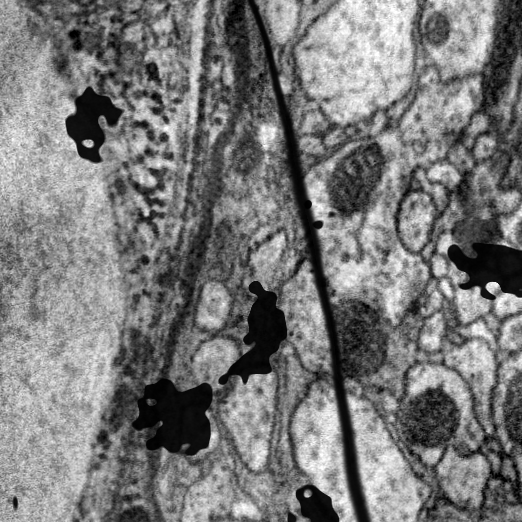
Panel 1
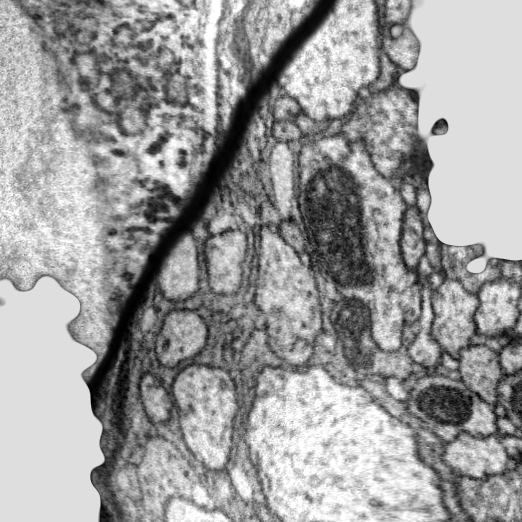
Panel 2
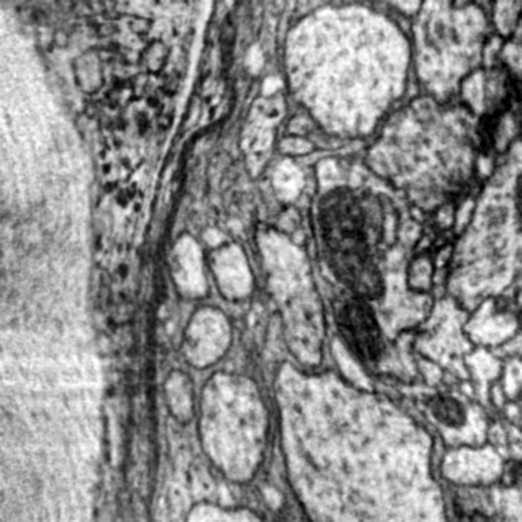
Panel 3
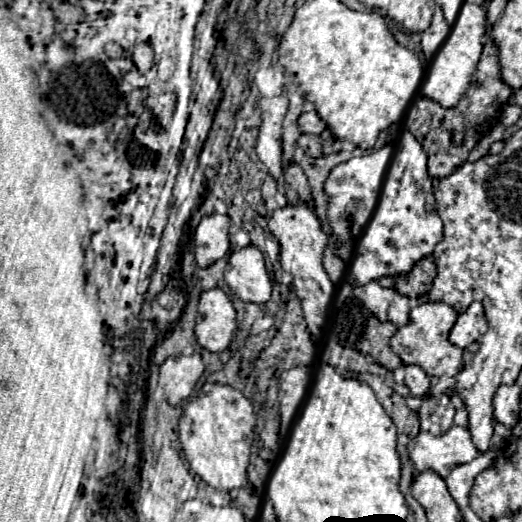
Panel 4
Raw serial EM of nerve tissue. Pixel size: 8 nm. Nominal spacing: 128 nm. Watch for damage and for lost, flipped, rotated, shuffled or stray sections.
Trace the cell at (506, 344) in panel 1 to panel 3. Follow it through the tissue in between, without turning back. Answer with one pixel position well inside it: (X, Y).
(516, 371)

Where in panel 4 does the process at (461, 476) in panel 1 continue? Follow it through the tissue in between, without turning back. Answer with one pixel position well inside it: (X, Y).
(429, 452)

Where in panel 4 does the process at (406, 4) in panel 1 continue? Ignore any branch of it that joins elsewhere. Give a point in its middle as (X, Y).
(347, 63)

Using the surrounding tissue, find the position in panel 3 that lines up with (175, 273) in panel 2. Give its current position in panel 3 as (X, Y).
(189, 287)

